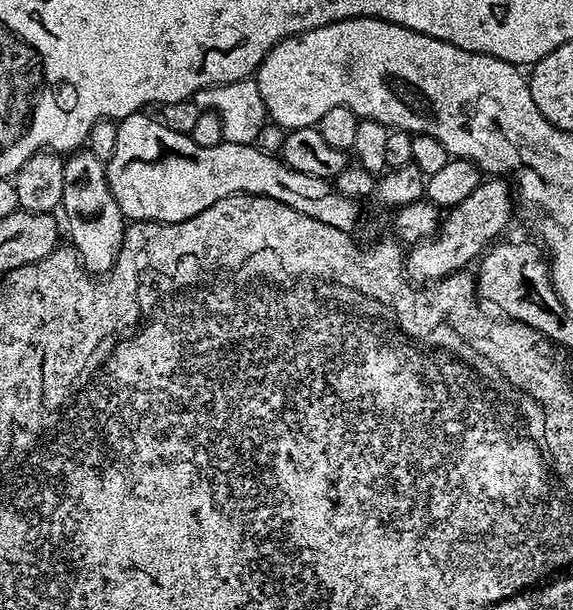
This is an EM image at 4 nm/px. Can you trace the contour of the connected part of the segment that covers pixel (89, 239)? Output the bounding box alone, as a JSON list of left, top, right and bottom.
[62,148,126,276]

